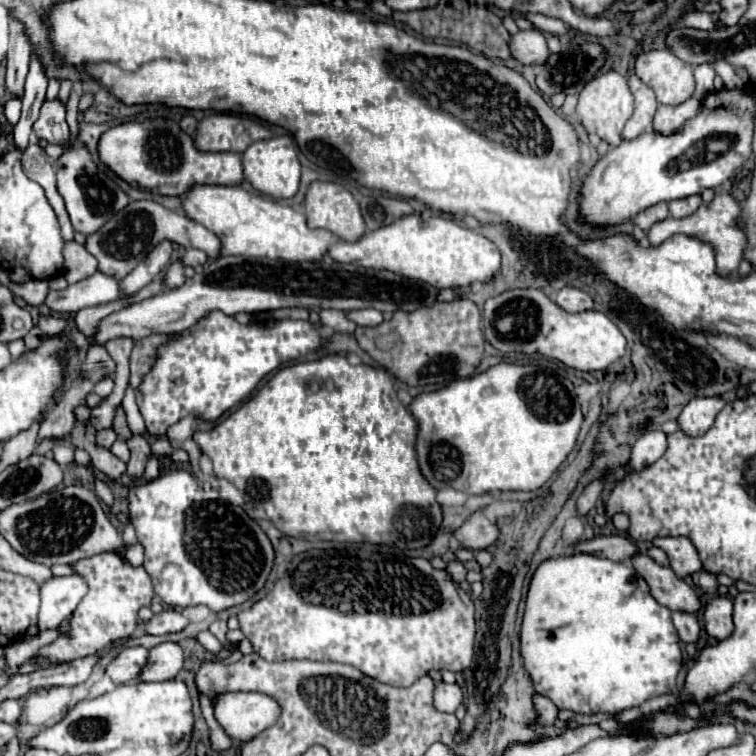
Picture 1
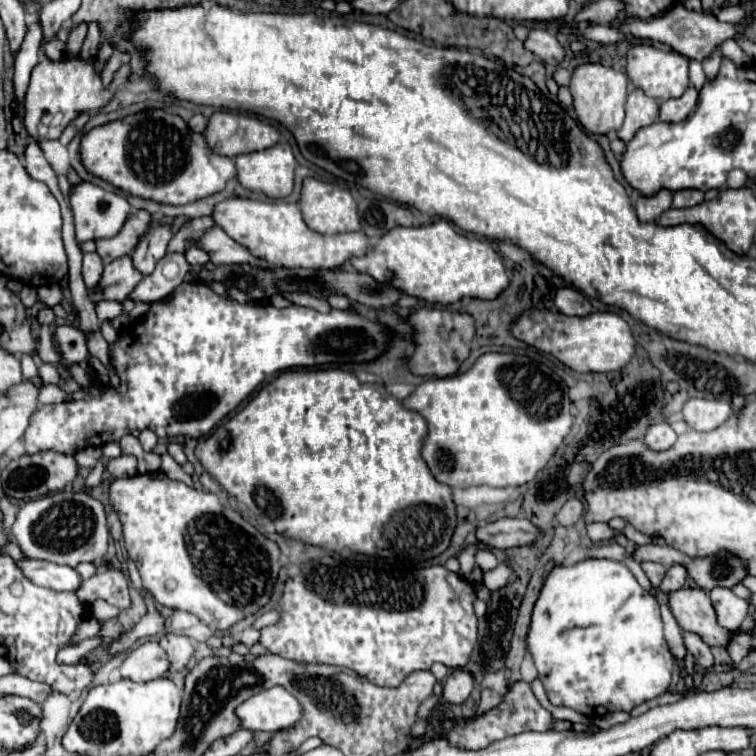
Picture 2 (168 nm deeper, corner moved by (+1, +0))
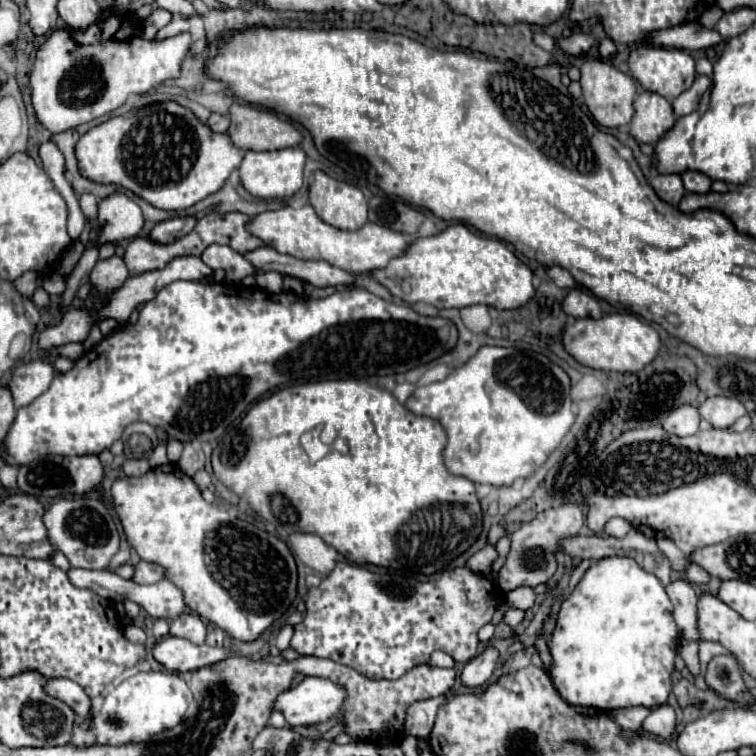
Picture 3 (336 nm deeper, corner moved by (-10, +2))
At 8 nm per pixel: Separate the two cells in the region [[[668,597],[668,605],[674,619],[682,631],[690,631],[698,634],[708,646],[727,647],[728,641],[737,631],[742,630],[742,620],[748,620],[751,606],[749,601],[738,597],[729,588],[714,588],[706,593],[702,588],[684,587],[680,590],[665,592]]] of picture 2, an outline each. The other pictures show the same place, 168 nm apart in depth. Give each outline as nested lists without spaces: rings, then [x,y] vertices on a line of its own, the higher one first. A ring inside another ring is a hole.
[[[686,586],[680,590],[665,592],[665,595],[682,631],[698,634],[710,647],[727,647],[735,633],[719,625],[709,593],[699,587]]]
[[[714,588],[709,592],[709,598],[712,601],[717,621],[721,628],[726,628],[730,632],[737,633],[742,630],[742,620],[748,620],[751,606],[749,601],[738,597],[729,588]]]

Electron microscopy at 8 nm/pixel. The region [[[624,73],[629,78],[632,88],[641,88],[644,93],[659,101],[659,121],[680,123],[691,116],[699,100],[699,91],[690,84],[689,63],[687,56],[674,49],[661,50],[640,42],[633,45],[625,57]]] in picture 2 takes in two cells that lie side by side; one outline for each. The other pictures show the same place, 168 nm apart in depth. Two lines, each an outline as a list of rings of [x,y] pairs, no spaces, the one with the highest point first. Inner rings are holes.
[[[640,42],[633,45],[627,52],[624,63],[627,62],[628,64],[626,64],[626,68],[623,67],[623,70],[629,78],[632,88],[641,88],[646,95],[655,98],[659,103],[672,98],[680,98],[691,85],[689,79],[689,63],[691,61],[687,56],[679,54],[674,49],[661,50]]]
[[[690,85],[680,98],[672,98],[659,103],[659,121],[667,123],[683,122],[695,111],[698,100],[699,91]]]

